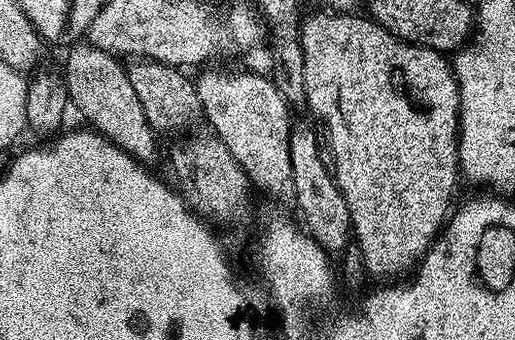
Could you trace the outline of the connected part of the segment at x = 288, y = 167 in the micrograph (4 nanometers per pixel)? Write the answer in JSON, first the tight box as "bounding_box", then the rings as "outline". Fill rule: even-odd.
{"bounding_box":[196,72,294,205],"outline":[[[206,72],[197,77],[196,87],[198,97],[202,103],[202,114],[205,123],[228,146],[232,158],[236,158],[238,165],[246,171],[251,185],[258,188],[266,196],[289,205],[294,198],[292,180],[292,150],[290,149],[290,129],[292,127],[292,109],[286,103],[284,94],[274,85],[269,75],[261,76],[258,72]]]}

